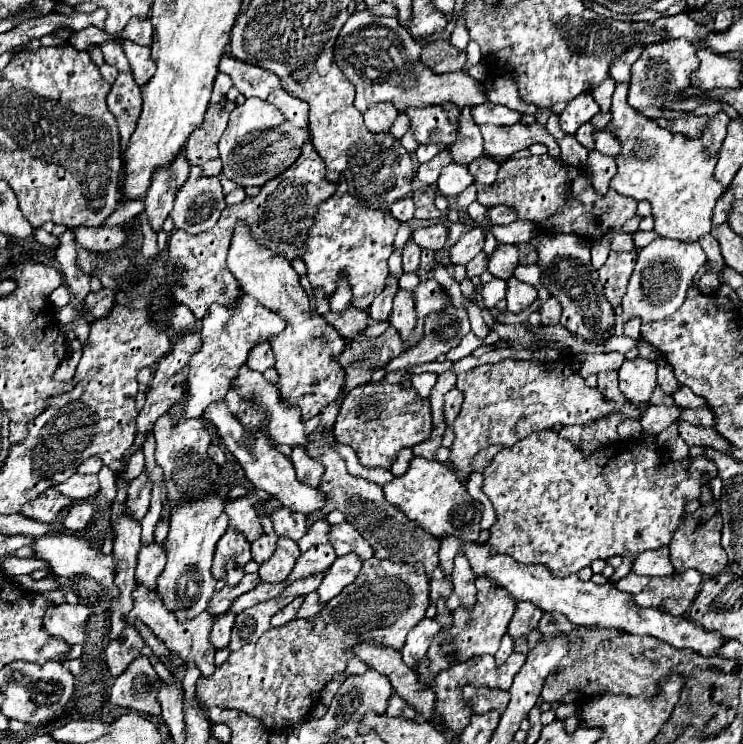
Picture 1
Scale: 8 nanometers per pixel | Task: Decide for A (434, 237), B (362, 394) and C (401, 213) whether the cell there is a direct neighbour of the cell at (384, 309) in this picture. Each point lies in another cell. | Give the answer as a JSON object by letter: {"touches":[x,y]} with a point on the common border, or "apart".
{"A":"apart","B":"apart","C":"apart"}

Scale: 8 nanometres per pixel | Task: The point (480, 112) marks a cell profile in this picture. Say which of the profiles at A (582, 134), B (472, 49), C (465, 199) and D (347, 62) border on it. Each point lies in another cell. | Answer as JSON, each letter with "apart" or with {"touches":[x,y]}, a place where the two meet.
{"A":"apart","B":"apart","C":"apart","D":{"touches":[479,104]}}

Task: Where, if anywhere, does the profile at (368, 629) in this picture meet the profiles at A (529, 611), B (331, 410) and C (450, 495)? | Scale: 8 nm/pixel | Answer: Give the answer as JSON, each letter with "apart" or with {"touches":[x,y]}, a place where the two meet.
{"A":"apart","B":{"touches":[404,562]},"C":"apart"}

